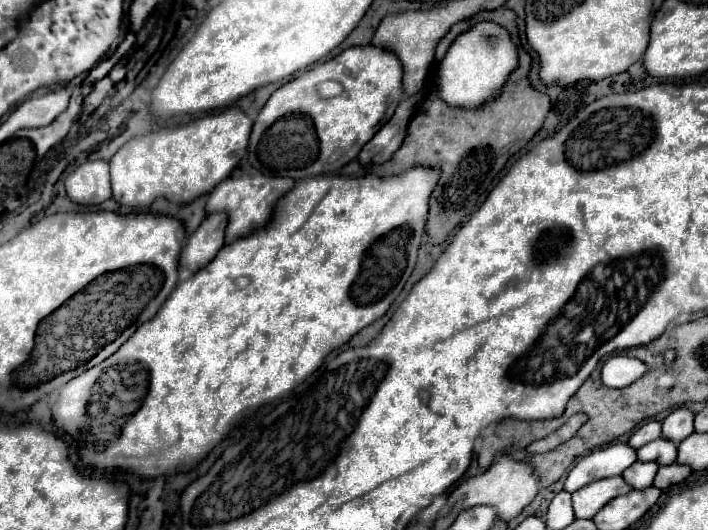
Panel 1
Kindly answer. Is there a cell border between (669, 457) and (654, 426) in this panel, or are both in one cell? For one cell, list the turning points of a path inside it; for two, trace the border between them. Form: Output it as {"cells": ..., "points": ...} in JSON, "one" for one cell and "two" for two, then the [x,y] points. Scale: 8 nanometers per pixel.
{"cells":"two","points":[[636,450],[643,447],[643,445],[648,445],[649,443],[651,443],[651,441],[656,441],[657,439],[659,439],[659,437],[661,437]]}

